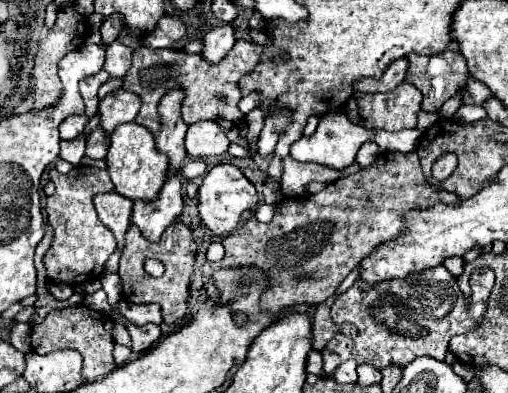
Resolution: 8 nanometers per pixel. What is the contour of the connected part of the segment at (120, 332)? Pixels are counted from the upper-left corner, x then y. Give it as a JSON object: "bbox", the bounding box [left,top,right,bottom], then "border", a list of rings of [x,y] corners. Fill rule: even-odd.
{"bbox":[113,323,131,345],"border":[[[115,323],[113,327],[113,339],[115,343],[121,343],[121,345],[129,345],[131,343],[131,337],[129,337],[129,331],[123,323]]]}

